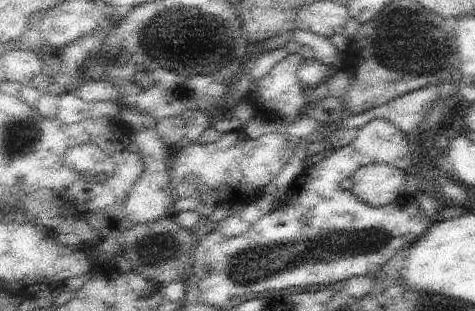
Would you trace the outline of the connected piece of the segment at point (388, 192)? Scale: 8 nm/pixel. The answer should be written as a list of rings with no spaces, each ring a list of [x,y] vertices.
[[[368,163],[352,176],[352,191],[356,198],[375,207],[383,207],[405,196],[406,172],[384,164]]]

